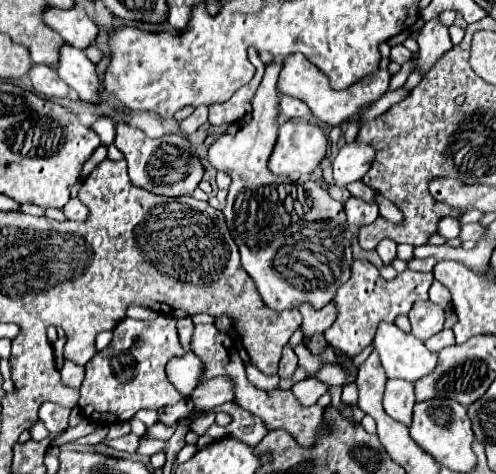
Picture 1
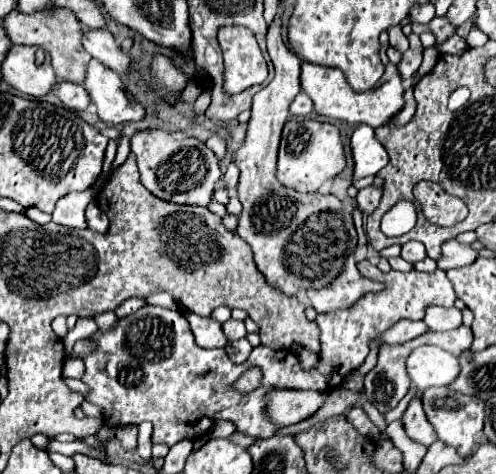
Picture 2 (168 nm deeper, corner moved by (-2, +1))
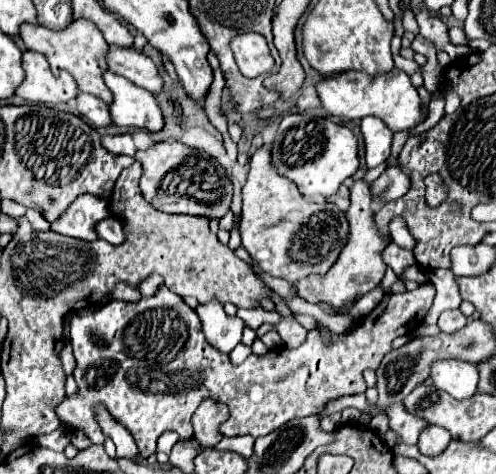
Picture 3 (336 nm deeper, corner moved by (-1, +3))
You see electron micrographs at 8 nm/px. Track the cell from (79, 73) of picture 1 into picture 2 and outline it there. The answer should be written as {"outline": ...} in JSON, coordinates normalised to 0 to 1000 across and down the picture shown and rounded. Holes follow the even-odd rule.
{"outline":[[[185,127],[177,135],[169,186],[177,190],[185,215],[194,219],[198,245],[222,266],[278,257],[294,245],[294,228],[254,194],[242,156],[226,152],[198,127]]]}

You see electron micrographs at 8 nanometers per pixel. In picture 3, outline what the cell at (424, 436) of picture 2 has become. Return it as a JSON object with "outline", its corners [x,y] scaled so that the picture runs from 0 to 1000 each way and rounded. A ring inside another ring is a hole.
{"outline":[[[865,895],[845,916],[845,937],[841,941],[857,962],[877,962],[877,958],[889,958],[901,945],[905,928],[909,928],[909,920],[897,903]]]}

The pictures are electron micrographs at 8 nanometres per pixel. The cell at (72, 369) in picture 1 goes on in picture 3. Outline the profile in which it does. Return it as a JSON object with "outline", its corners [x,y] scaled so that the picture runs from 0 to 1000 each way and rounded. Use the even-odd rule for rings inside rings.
{"outline":[[[135,722],[131,726],[131,738],[127,738],[127,747],[123,747],[123,764],[127,764],[127,776],[131,776],[131,789],[147,789],[147,781],[151,781],[151,751],[147,751],[147,738],[143,738],[143,726]]]}

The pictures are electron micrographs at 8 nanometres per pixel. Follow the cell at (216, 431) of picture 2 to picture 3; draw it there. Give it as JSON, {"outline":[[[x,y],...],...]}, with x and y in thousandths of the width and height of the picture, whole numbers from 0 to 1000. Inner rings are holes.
{"outline":[[[494,916],[494,920],[466,920],[466,924],[450,924],[438,937],[442,949],[470,949],[482,954],[490,966],[506,966],[506,949],[510,949],[510,920]]]}

